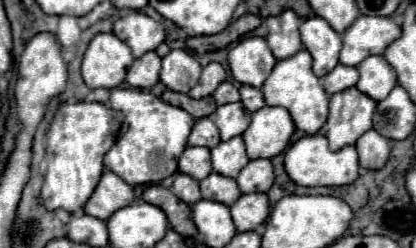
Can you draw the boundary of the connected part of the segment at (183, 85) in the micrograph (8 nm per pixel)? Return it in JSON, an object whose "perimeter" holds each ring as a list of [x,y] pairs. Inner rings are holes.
{"perimeter":[[[172,50],[162,58],[160,82],[174,92],[188,92],[200,78],[202,66],[186,52]]]}

